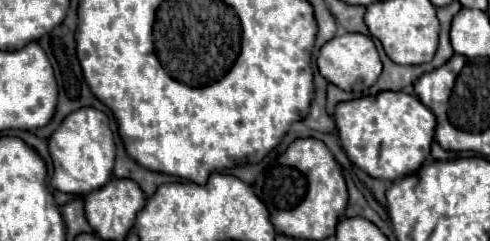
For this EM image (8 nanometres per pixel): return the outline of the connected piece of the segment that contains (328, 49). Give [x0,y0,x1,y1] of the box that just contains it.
[316,34,382,92]

